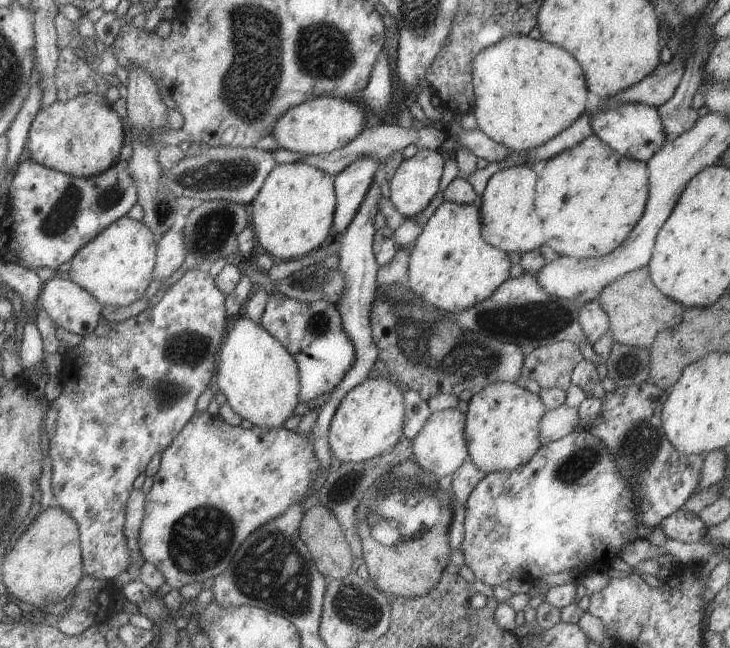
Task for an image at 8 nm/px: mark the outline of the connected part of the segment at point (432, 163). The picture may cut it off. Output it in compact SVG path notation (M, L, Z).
M417 149L417 152L399 164L393 178L389 180L389 200L395 206L395 210L405 217L415 216L427 207L431 198L437 194L442 172L446 166L446 160L439 152L433 150Z

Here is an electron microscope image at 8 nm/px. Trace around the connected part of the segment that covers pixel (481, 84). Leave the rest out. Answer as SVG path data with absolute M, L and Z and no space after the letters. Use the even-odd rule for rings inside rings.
M509 34L509 36L501 38L499 42L495 42L495 44L487 46L487 48L479 50L472 60L472 82L475 102L471 112L475 117L477 129L489 136L493 142L506 146L510 152L514 150L519 150L519 152L521 150L533 150L536 146L545 144L547 140L557 136L565 128L569 128L585 112L585 98L587 98L588 88L579 62L567 50L561 48L561 46L555 46L555 44L545 42L541 38L529 38L527 34Z

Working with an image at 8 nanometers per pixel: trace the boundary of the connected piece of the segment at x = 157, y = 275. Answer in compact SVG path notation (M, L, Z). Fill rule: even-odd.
M182 230L179 232L165 232L157 242L155 248L155 265L152 269L152 279L163 282L173 272L180 268L183 258L186 254L186 245L182 236Z

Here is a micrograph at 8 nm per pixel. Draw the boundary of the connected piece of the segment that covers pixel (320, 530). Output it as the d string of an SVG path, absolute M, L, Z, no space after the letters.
M320 504L309 508L301 518L298 529L299 539L309 550L316 570L327 579L343 579L350 574L352 553L344 538L340 523L335 516Z

